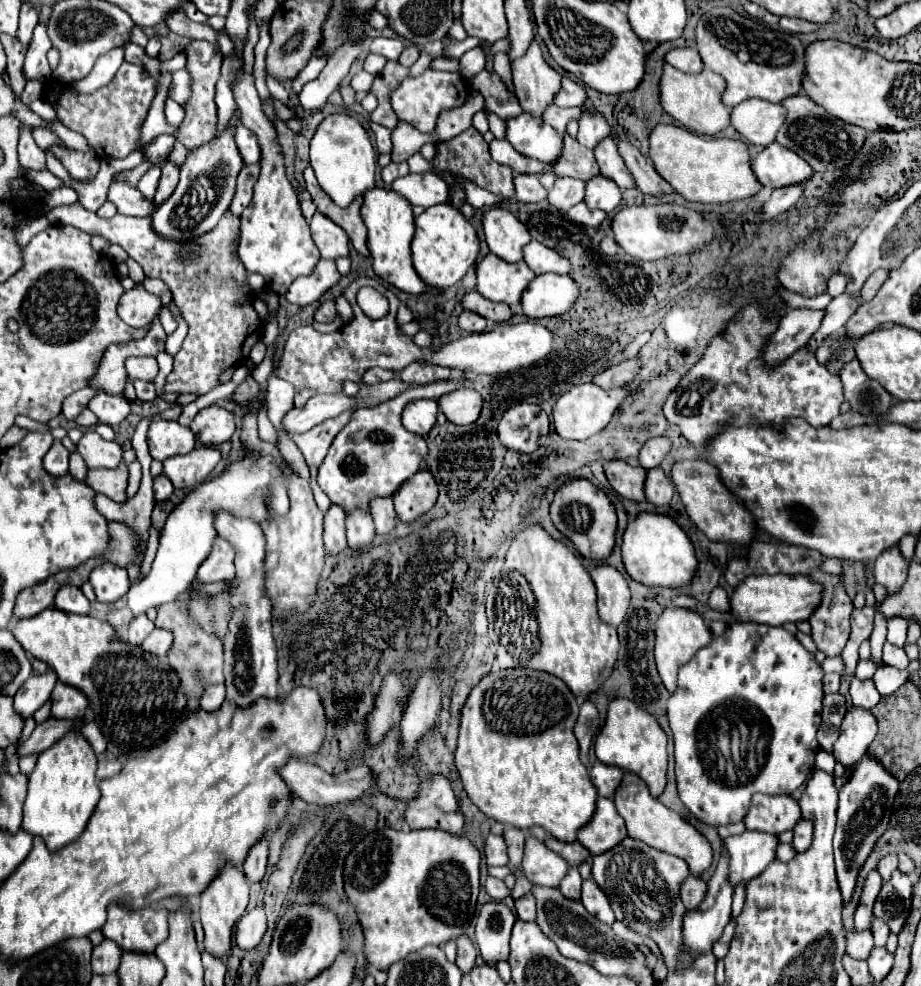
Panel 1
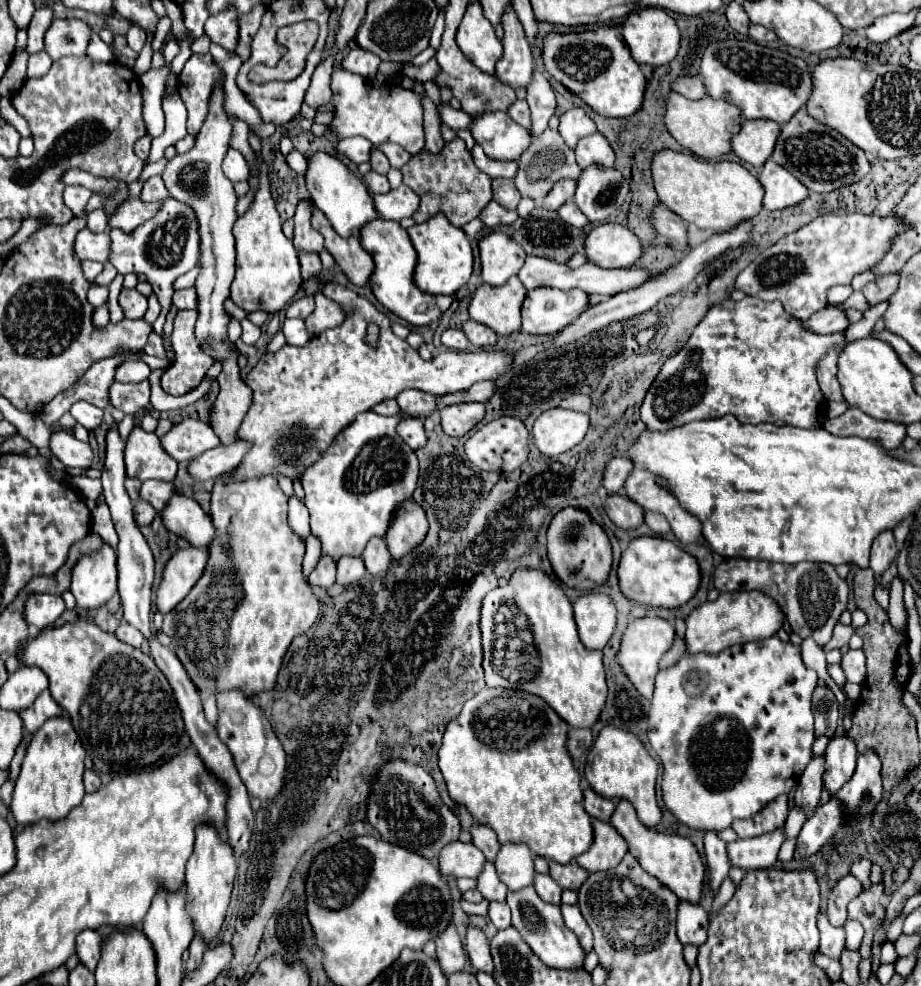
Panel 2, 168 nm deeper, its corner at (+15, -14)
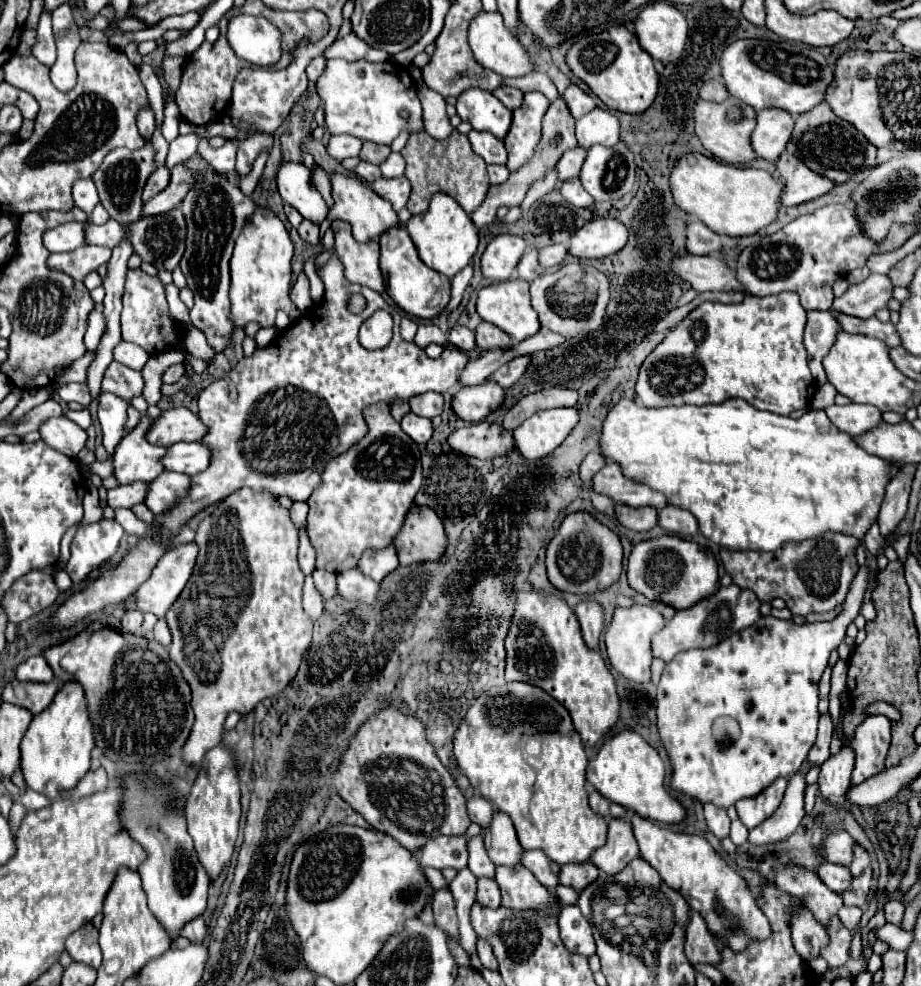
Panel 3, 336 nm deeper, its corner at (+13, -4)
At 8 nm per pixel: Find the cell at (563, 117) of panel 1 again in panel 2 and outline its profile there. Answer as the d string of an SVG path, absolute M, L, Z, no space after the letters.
M518 100L514 102L510 108L508 108L508 116L512 116L514 122L518 122L520 126L524 128L532 128L532 120L530 120L530 110L528 110L528 104L526 100Z

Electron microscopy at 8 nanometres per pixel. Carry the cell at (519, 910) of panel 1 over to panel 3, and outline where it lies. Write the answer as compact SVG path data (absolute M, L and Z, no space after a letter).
M478 878L476 900L478 900L480 904L490 906L490 908L498 908L498 906L500 906L498 884L494 884L494 880L490 880L490 878Z

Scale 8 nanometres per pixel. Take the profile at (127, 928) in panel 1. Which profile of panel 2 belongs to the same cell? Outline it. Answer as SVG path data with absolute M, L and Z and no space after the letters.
M84 930L76 938L76 954L88 970L96 970L96 964L100 960L104 938L96 930Z

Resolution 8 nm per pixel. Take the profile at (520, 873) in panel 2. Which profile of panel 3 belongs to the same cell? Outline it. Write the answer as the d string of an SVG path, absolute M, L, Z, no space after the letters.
M494 812L490 826L482 830L482 836L484 836L484 846L488 848L488 856L494 864L514 866L520 862L518 856L522 852L522 846L516 838L512 820L506 814Z

